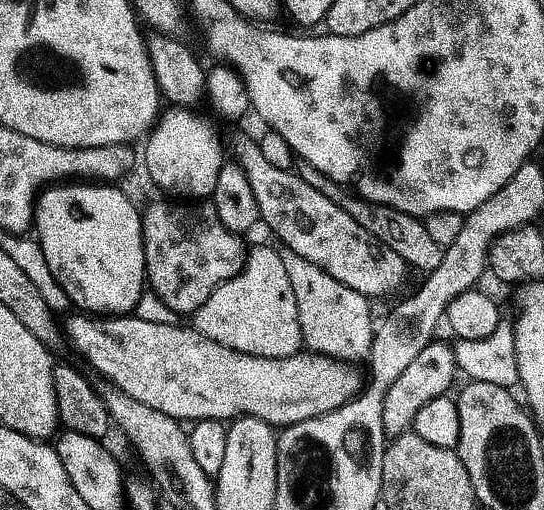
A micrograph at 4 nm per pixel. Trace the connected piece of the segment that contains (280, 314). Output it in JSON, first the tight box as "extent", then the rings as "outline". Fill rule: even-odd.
{"extent":[193,247,303,359],"outline":[[[277,247],[274,248],[249,249],[242,272],[230,281],[224,281],[193,317],[193,327],[199,334],[212,342],[220,342],[220,346],[231,348],[234,352],[266,359],[286,359],[303,351],[296,294],[292,290],[288,270],[284,270],[283,253]]]}

